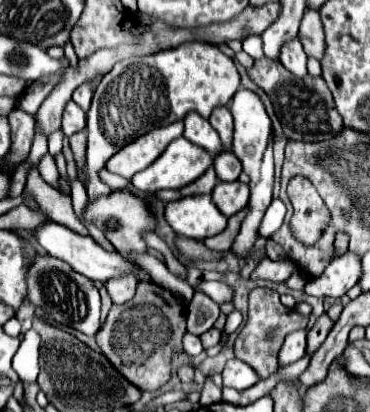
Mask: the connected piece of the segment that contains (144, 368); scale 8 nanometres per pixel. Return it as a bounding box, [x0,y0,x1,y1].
[95,281,187,391]

